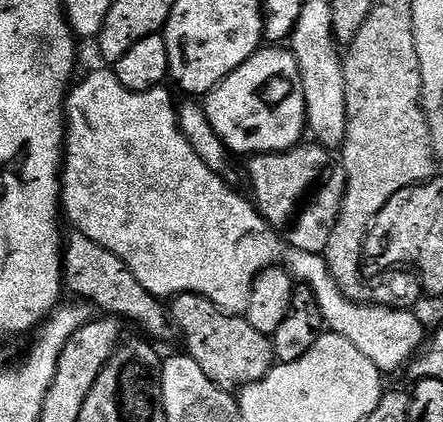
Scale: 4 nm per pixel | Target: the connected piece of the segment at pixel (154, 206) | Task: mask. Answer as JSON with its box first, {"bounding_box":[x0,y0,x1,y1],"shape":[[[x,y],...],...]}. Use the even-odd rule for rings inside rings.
{"bounding_box":[61,69,427,372],"shape":[[[109,69],[93,70],[75,86],[65,99],[61,209],[67,215],[67,222],[69,214],[69,222],[76,233],[115,252],[147,292],[162,300],[179,294],[202,294],[224,314],[241,316],[257,277],[270,266],[282,266],[300,285],[311,288],[326,327],[343,336],[343,340],[351,340],[375,368],[389,372],[402,365],[402,369],[421,349],[427,330],[421,327],[413,310],[392,310],[351,301],[335,284],[321,254],[303,252],[289,245],[269,227],[244,193],[236,194],[222,175],[211,172],[211,168],[195,156],[195,148],[187,144],[179,128],[178,103],[173,102],[164,85],[147,92],[131,92],[119,84],[116,73]]]}

